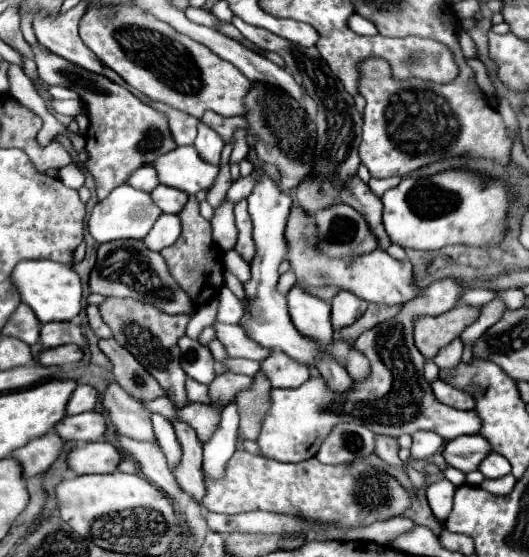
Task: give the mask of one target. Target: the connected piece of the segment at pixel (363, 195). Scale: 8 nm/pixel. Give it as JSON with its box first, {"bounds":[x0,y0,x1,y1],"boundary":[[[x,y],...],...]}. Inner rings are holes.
{"bounds":[340,175,392,249],"boundary":[[[354,175],[346,183],[344,191],[340,193],[340,199],[352,205],[356,211],[360,211],[360,215],[368,221],[372,233],[378,237],[378,243],[382,249],[386,249],[392,243],[382,225],[382,201],[370,191],[370,187],[358,175]]]}

